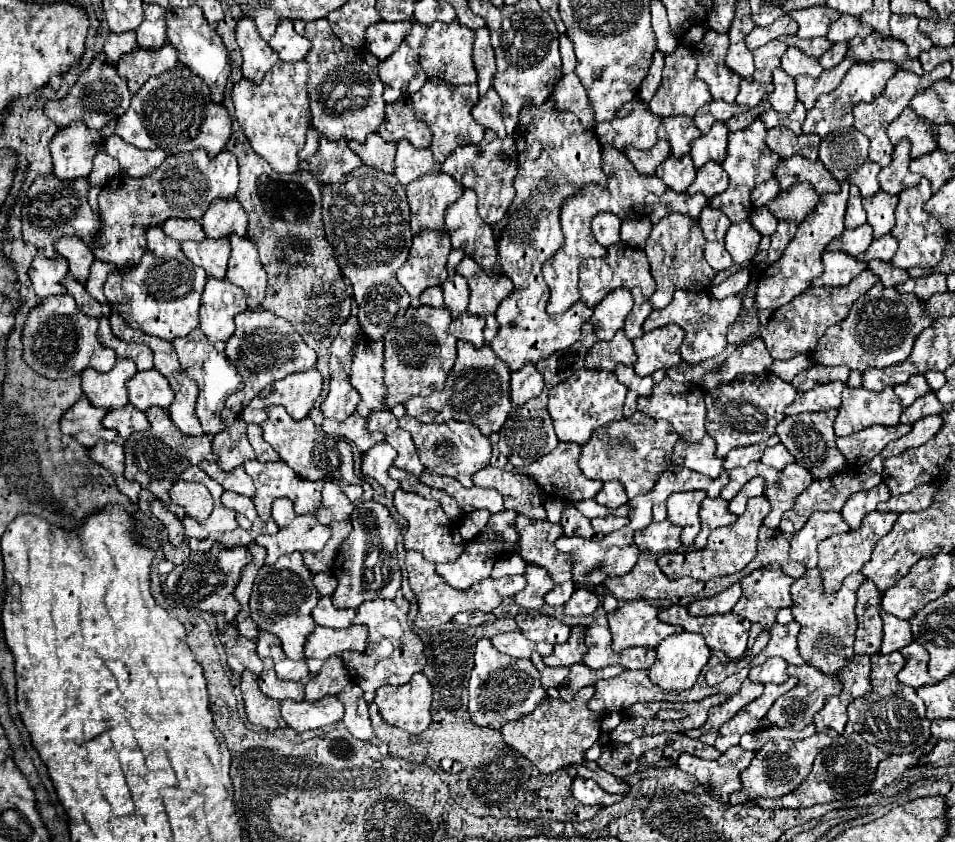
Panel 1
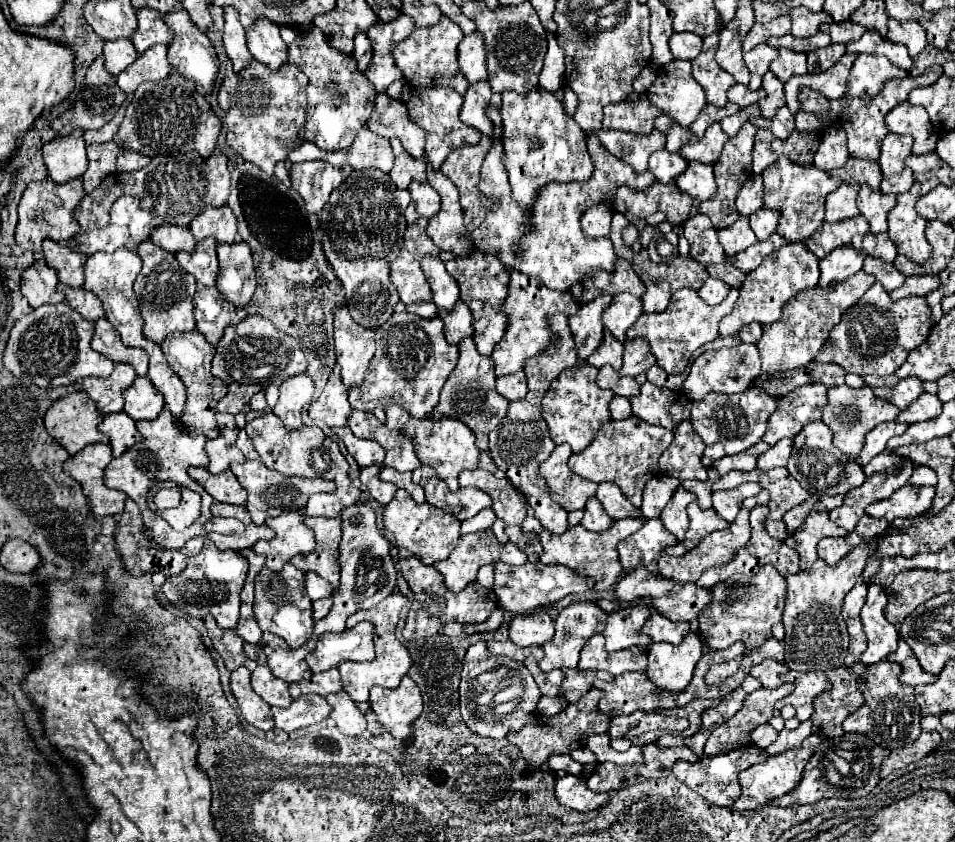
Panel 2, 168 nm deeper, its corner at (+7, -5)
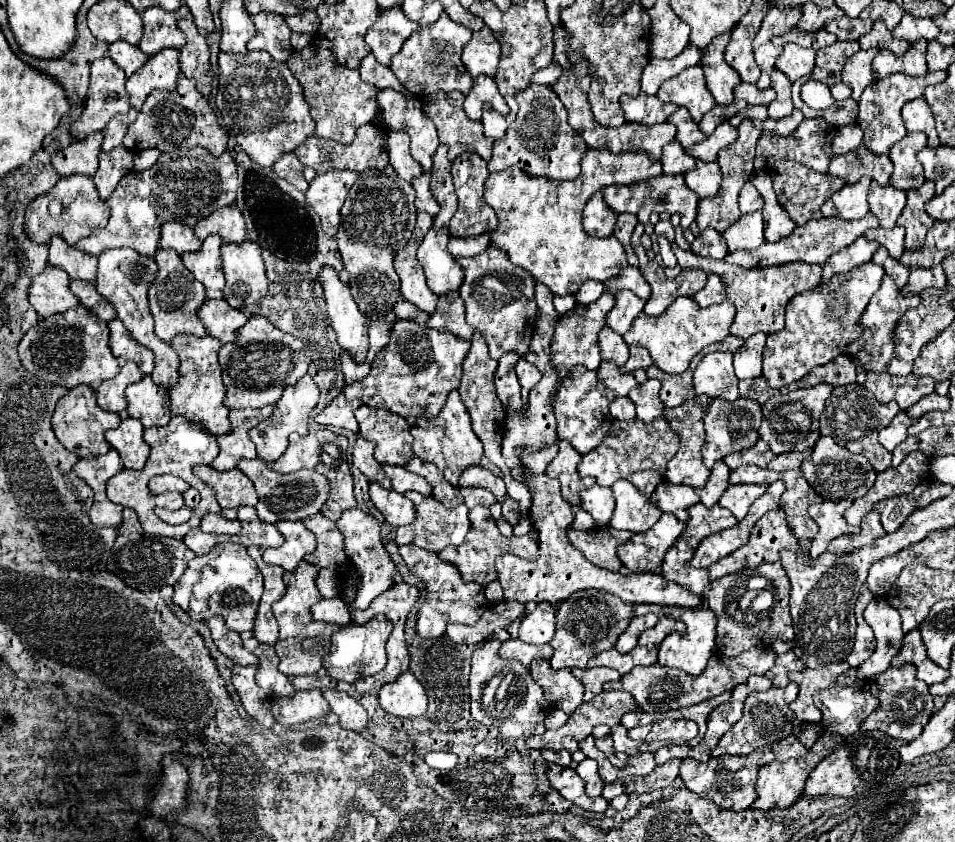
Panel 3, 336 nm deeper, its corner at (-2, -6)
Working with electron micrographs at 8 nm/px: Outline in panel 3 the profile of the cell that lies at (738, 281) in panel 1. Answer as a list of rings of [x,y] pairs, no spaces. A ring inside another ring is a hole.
[[[709,274],[709,280],[707,280],[705,288],[699,290],[699,292],[693,296],[693,300],[695,300],[699,306],[703,306],[703,308],[725,302],[725,286],[723,286],[721,278],[717,278],[717,274]]]

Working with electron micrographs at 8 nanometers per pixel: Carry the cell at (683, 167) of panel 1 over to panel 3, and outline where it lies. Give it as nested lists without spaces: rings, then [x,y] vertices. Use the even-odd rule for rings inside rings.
[[[673,140],[667,146],[663,146],[663,156],[661,156],[661,164],[663,164],[663,174],[685,174],[689,170],[693,170],[695,160],[693,156],[689,156],[683,146]]]

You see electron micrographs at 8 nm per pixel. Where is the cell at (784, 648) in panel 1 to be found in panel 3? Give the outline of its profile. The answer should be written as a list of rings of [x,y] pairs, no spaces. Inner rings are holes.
[[[755,646],[735,658],[729,658],[725,654],[713,654],[709,658],[707,668],[699,676],[689,676],[683,670],[669,670],[667,666],[653,664],[653,666],[637,666],[629,674],[621,676],[617,682],[607,682],[605,690],[625,690],[629,692],[639,710],[645,712],[669,712],[685,706],[699,704],[703,700],[709,700],[711,696],[717,696],[725,690],[733,690],[737,684],[743,684],[751,674],[765,674],[775,664],[775,652],[771,646]]]

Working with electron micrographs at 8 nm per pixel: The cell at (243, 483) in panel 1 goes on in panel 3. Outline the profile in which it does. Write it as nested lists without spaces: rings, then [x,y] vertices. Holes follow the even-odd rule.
[[[195,466],[193,472],[215,490],[221,508],[239,508],[257,504],[255,486],[239,468],[217,472],[211,466]]]

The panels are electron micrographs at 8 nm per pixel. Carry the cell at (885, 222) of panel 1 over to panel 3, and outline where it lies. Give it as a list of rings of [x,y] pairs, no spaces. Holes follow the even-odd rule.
[[[871,182],[869,206],[883,228],[893,228],[897,224],[897,218],[905,208],[905,200],[905,192],[893,186],[879,186],[877,182]]]

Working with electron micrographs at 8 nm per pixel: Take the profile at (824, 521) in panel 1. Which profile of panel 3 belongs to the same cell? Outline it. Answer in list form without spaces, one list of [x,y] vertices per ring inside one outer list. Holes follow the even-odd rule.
[[[841,500],[841,502],[821,502],[821,504],[813,504],[809,506],[809,514],[811,518],[819,524],[819,532],[811,542],[811,550],[809,556],[817,558],[819,554],[823,554],[827,550],[827,544],[843,534],[857,534],[859,528],[849,526],[843,518],[843,512],[851,506],[851,500]]]

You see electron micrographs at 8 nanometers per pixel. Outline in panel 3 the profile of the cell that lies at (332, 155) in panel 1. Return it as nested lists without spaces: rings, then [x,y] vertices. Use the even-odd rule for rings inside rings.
[[[329,170],[325,174],[317,174],[309,184],[305,194],[309,206],[319,214],[325,234],[335,236],[341,222],[341,206],[345,202],[347,192],[357,180],[357,172],[353,170]]]

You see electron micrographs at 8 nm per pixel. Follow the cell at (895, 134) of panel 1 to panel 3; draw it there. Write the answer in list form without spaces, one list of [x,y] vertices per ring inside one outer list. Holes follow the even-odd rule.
[[[917,98],[913,102],[907,102],[901,110],[901,118],[903,118],[907,132],[925,132],[929,138],[929,146],[931,148],[939,146],[933,112],[931,112],[929,104],[925,102],[925,98]]]

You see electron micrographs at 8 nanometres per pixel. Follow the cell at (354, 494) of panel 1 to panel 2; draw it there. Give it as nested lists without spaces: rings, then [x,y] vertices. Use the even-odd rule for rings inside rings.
[[[244,461],[244,463],[232,463],[232,473],[238,477],[240,485],[248,491],[248,503],[246,509],[250,511],[250,517],[256,525],[262,525],[268,517],[276,517],[278,509],[302,509],[304,501],[312,493],[334,493],[336,485],[333,481],[324,479],[300,479],[300,477],[286,477],[278,471],[272,471],[264,467],[262,461]]]

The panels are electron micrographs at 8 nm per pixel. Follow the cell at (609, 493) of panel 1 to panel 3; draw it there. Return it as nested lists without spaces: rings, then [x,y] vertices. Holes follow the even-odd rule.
[[[617,480],[611,490],[617,500],[615,514],[611,518],[613,528],[629,532],[645,532],[659,520],[661,516],[659,506],[655,506],[651,502],[651,496],[641,494],[631,482]]]

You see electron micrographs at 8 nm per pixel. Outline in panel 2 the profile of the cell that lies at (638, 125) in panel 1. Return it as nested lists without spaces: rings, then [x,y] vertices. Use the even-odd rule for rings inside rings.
[[[630,93],[620,105],[604,107],[604,129],[618,129],[636,135],[648,135],[660,111],[648,101],[646,93]]]

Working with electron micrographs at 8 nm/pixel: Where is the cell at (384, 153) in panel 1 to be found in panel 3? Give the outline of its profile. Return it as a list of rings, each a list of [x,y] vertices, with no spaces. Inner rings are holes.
[[[373,124],[361,126],[351,144],[340,144],[331,140],[319,139],[317,136],[309,136],[301,146],[297,146],[295,154],[303,166],[313,168],[317,174],[323,174],[328,170],[347,170],[347,168],[353,172],[363,172],[369,168],[385,168],[389,164],[387,134],[383,130],[377,130]]]

